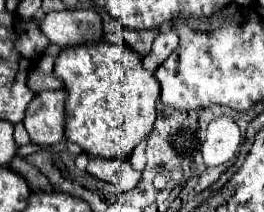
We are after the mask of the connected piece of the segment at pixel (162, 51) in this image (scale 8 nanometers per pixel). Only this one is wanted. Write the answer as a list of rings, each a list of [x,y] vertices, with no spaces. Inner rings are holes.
[[[166,26],[166,28],[160,30],[160,34],[156,36],[156,40],[154,40],[154,44],[152,44],[152,52],[154,52],[160,60],[166,60],[166,58],[178,48],[178,42],[180,42],[180,38],[178,38],[176,30],[172,30],[170,26]]]

